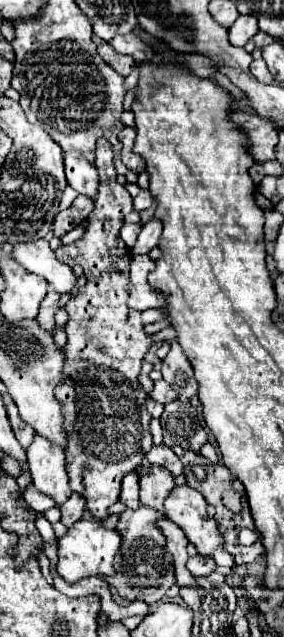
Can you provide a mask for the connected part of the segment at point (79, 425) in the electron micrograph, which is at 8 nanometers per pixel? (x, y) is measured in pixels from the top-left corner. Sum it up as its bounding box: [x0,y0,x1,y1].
[56,139,152,521]

